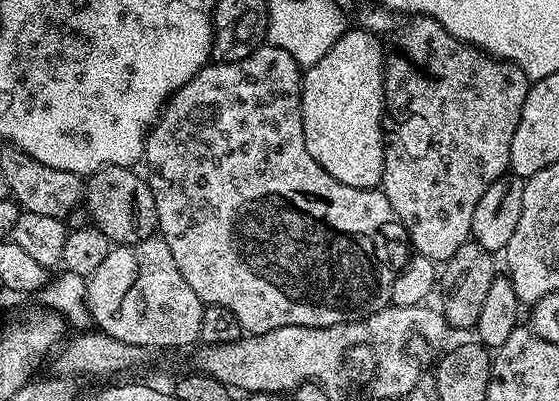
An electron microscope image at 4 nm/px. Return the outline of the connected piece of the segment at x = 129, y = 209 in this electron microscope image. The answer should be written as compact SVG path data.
M106 166L96 170L85 182L85 210L91 213L90 221L101 232L105 232L108 242L121 246L137 244L141 240L152 237L156 233L157 204L153 204L153 192L147 185L147 179L142 173L134 174L134 169L125 166Z

